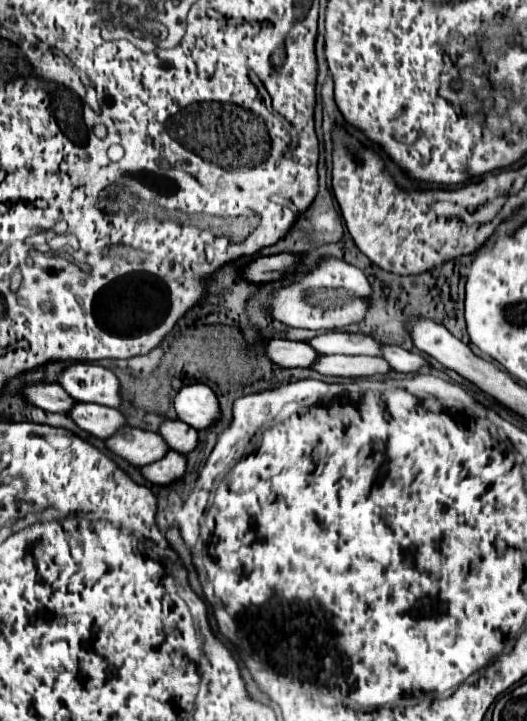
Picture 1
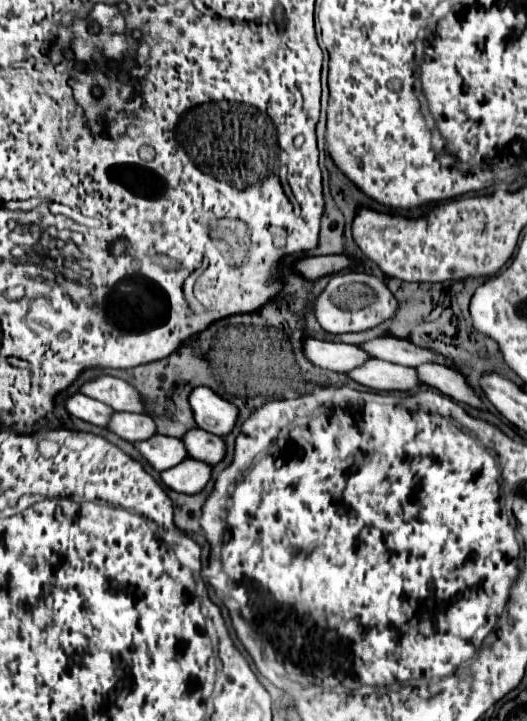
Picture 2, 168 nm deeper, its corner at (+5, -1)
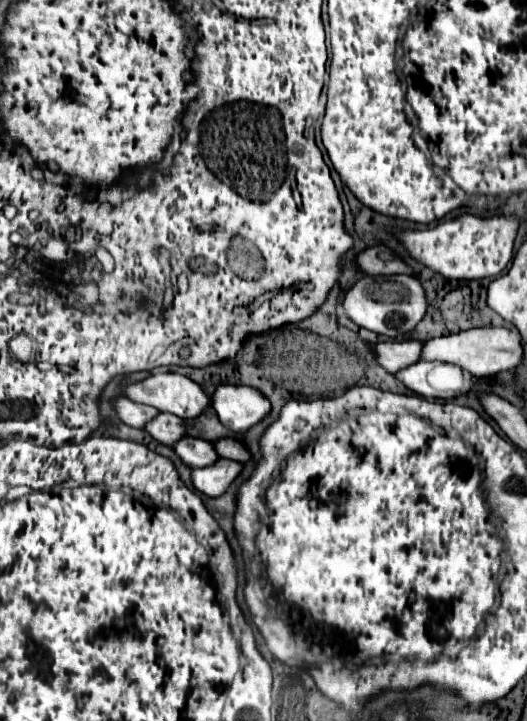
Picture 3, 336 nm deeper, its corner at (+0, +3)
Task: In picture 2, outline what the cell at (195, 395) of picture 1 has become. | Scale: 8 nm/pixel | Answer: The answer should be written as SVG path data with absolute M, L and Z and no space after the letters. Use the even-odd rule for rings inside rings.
M199 386L189 394L189 406L199 428L215 436L225 436L233 430L237 420L237 408L217 396L211 388Z

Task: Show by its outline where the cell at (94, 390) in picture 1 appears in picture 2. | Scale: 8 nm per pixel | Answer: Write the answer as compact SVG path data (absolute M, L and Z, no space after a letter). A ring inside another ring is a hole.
M95 376L81 386L81 394L99 400L113 410L125 412L143 412L143 402L137 390L121 378L115 376Z

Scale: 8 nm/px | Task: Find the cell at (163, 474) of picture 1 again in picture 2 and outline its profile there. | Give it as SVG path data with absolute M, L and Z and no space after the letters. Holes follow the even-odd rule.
M187 458L187 460L179 462L177 466L173 466L169 470L163 470L161 472L161 482L175 492L197 494L205 488L209 476L211 476L211 466L209 464Z

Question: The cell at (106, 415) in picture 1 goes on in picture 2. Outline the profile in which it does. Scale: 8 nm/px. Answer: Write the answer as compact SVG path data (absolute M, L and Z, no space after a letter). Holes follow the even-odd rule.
M113 412L107 424L107 430L117 434L127 442L137 442L155 434L155 424L145 414L131 414L131 412Z

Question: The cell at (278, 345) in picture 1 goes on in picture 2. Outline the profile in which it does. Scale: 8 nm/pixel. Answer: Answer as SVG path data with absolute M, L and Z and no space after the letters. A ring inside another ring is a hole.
M315 338L303 340L303 356L313 366L331 372L349 372L349 368L355 368L357 364L363 364L369 358L357 346L315 340Z

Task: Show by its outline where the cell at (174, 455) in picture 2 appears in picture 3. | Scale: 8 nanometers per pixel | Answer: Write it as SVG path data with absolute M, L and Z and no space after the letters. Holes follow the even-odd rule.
M182 438L178 444L172 446L176 454L190 466L190 468L204 468L218 462L218 452L214 450L214 444L202 438Z

